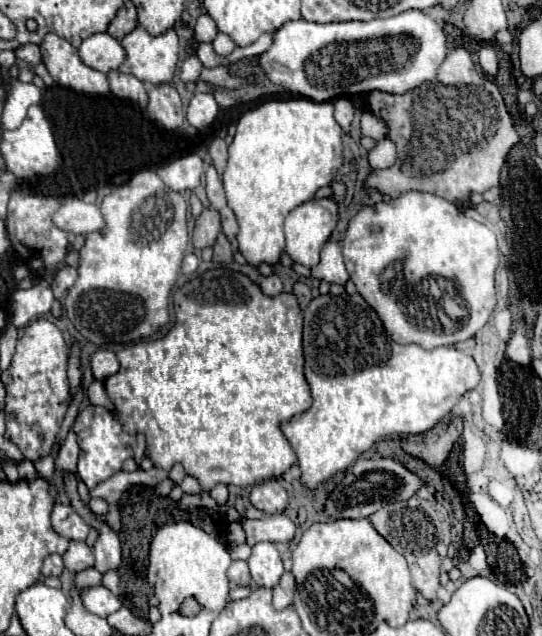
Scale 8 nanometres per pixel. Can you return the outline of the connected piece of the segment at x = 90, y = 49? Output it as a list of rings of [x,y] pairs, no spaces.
[[[95,33],[79,45],[79,57],[85,65],[107,73],[111,69],[117,69],[127,55],[115,37],[111,37],[109,33]]]

